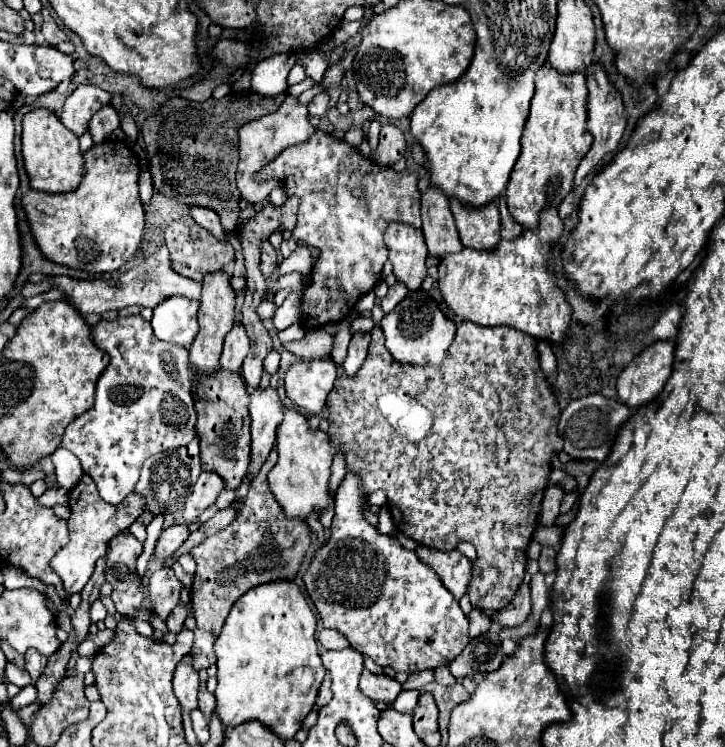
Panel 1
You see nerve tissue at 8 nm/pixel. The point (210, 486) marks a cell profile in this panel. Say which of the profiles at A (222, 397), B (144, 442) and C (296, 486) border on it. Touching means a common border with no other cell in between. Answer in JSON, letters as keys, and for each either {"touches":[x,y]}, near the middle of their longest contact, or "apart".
{"A":{"touches":[217,474]},"B":"apart","C":"apart"}

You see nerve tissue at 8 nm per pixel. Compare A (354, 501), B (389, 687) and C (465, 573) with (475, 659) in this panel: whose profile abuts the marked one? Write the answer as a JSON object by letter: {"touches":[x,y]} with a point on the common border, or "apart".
{"A":{"touches":[462,650]},"B":"apart","C":"apart"}

